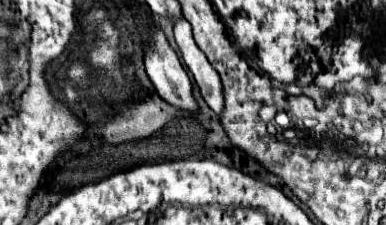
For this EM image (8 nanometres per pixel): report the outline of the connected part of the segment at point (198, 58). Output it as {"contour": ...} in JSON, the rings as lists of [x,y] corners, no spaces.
{"contour":[[[173,20],[173,22],[175,22],[175,42],[181,50],[183,62],[191,70],[209,108],[215,114],[221,114],[225,106],[225,94],[223,94],[223,84],[221,84],[219,74],[211,68],[203,52],[199,52],[199,46],[195,44],[193,34],[191,34],[191,24],[187,24],[187,20]]]}

